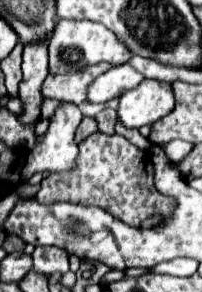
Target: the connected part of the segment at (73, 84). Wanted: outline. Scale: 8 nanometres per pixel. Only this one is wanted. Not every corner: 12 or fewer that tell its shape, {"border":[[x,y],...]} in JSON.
{"border":[[98,63],[78,73],[48,75],[42,95],[80,105],[86,87],[108,69]]}

